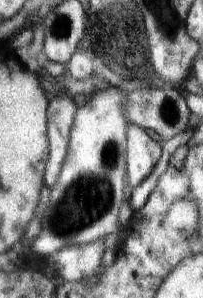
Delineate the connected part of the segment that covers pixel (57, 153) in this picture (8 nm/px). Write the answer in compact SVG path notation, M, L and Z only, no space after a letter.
M58 95L50 101L48 107L48 139L50 139L50 155L46 163L44 181L48 189L57 182L64 157L68 153L69 135L79 102L66 95Z

